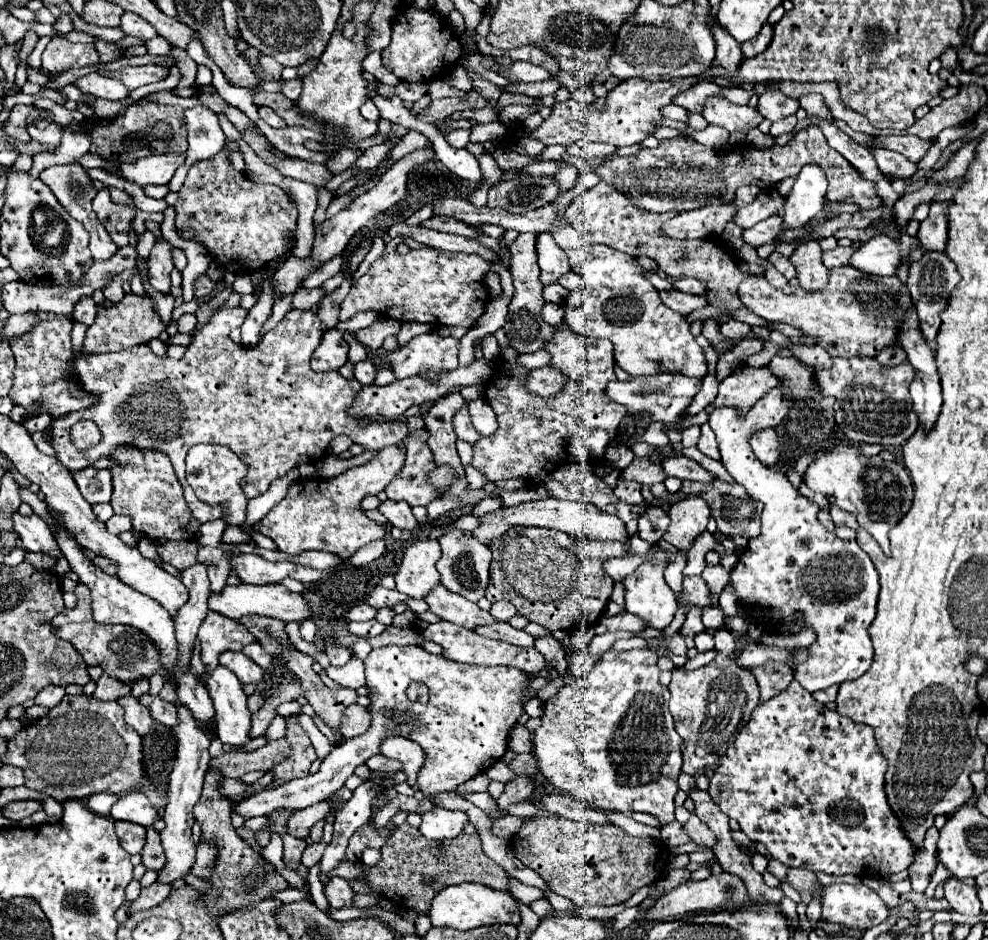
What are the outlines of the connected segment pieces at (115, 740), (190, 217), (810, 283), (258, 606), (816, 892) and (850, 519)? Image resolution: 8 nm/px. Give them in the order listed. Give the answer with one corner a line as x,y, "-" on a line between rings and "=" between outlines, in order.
65,695
49,715
23,725
23,729
7,741
7,753
1,757
3,765
15,765
25,771
25,785
29,789
43,791
59,803
69,799
81,801
101,791
125,795
141,783
141,791
159,811
167,803
167,789
153,789
151,783
143,779
141,759
141,737
127,727
123,707
119,707
117,701
85,699
85,695
=
227,153
195,163
175,203
175,227
183,239
203,243
209,253
231,273
255,271
271,259
285,255
295,243
297,213
291,213
291,199
277,185
253,183
235,171
=
816,241
799,246
793,253
791,263
799,273
797,279
803,289
825,289
829,281
829,269
821,265
821,253
822,249
=
237,585
237,587
227,587
223,593
213,593
209,599
209,609
219,611
231,619
241,619
245,615
267,615
267,617
277,617
283,621
305,621
313,617
313,611
309,603
303,599
303,595
291,593
283,585
=
797,867
797,869
789,869
789,873
787,873
787,879
793,883
793,887
797,889
797,891
809,891
813,897
817,897
819,899
819,895
821,895
821,885
815,889
815,883
817,883
817,877
815,877
815,873
813,871
809,871
809,869
801,869
801,867
=
831,505
831,517
833,517
833,523
835,523
837,527
841,527
841,525
851,527
851,529
857,529
857,527
859,527
859,525
855,523
855,515
851,515
851,513
835,507
835,505

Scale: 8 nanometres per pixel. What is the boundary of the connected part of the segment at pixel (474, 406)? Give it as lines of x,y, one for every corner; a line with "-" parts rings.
485,399
471,401
469,403
469,413
471,413
471,421
473,421
473,425
475,425
475,429
481,437
489,437
497,431
495,413
491,411
491,407

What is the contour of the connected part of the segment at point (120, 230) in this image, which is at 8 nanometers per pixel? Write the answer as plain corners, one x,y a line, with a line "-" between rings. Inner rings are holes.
103,189
93,199
93,211
97,213
97,219
103,223
117,247
129,245
129,231
135,217
135,209
113,203
109,189

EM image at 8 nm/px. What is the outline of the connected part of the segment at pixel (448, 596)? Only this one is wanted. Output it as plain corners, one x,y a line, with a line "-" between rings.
437,585
431,591
431,595
427,595
425,601
437,617
441,617
443,621
455,623
459,627
465,627
465,629
477,629
483,625
497,623
497,619
489,611
479,609
477,603
467,601
461,595
453,595
443,585

